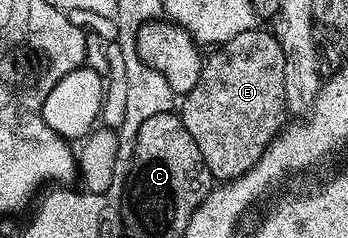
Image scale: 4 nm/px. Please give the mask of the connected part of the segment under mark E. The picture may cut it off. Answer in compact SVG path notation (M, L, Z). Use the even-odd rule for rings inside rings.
M252 28L218 45L212 52L214 54L210 58L208 55L204 59L195 88L191 88L191 92L180 99L179 113L183 128L191 132L191 140L195 140L199 152L203 152L205 167L218 183L222 183L246 174L257 163L259 156L263 156L263 152L277 137L286 121L283 48L279 48L276 33L269 31L268 34L265 30Z

